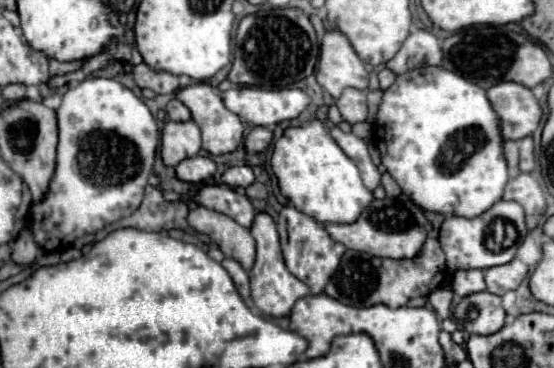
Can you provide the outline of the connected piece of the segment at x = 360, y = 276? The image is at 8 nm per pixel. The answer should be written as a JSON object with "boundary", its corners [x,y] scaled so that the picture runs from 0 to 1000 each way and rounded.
{"boundary":[[[773,644],[762,688],[744,704],[690,704],[664,688],[625,682],[617,693],[614,726],[588,774],[585,796],[610,813],[621,829],[635,834],[671,834],[679,823],[700,829],[708,840],[733,829],[744,807],[773,802],[780,785],[791,785],[805,758],[805,704],[794,677],[791,649]]]}

